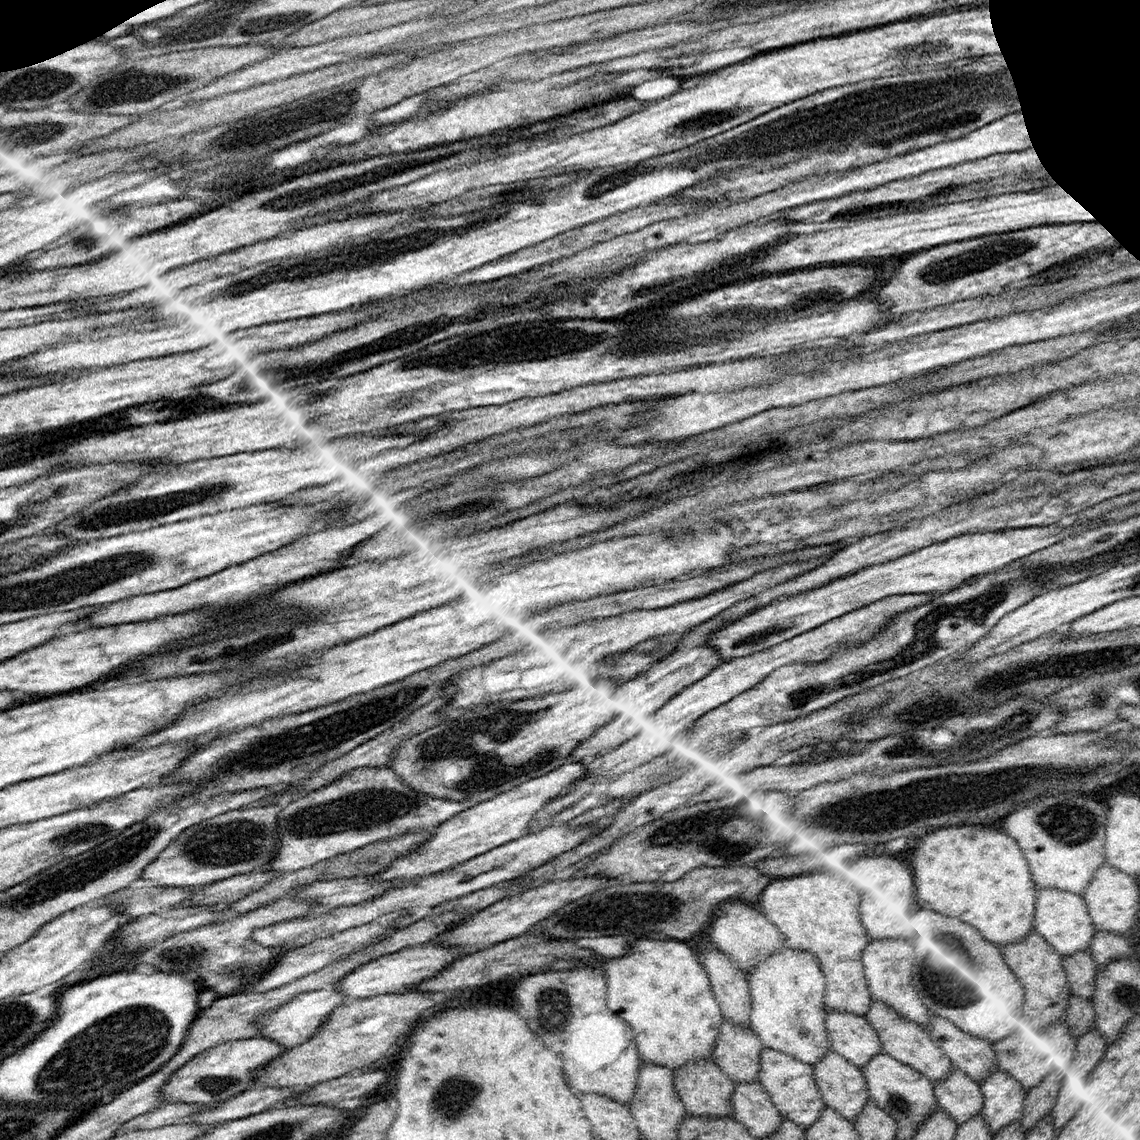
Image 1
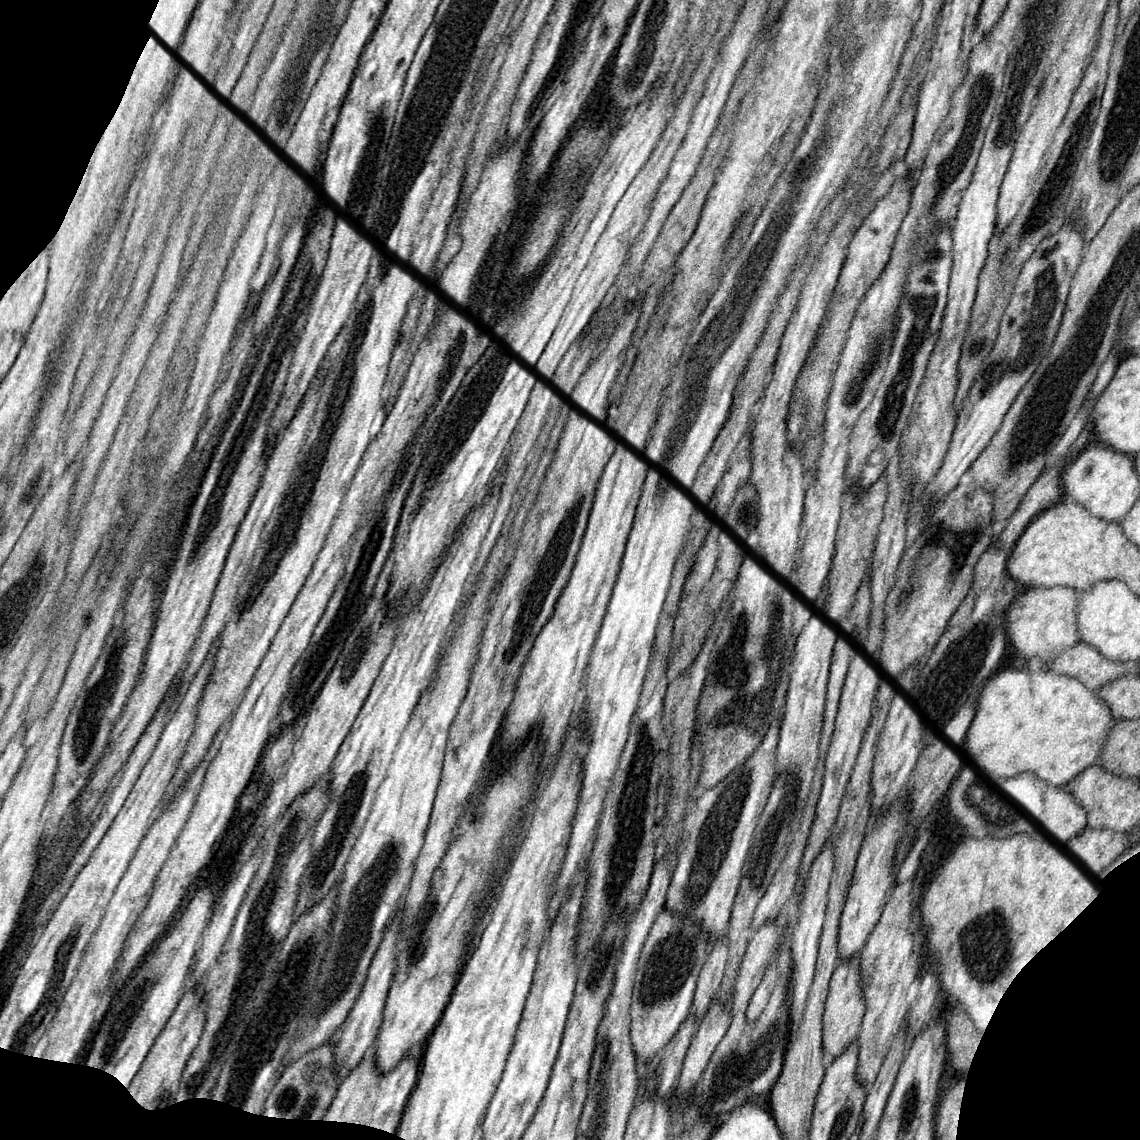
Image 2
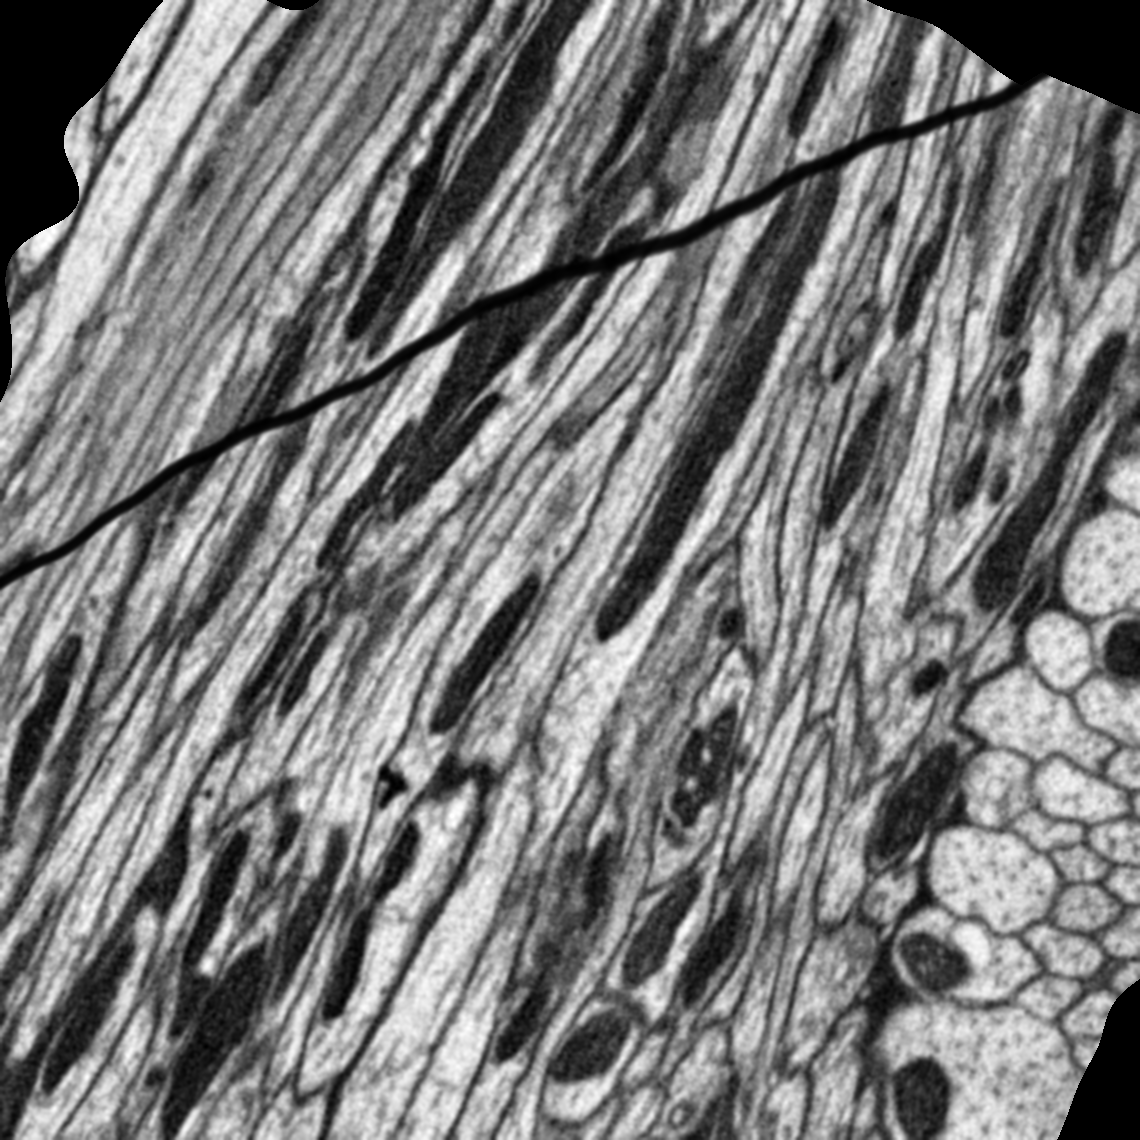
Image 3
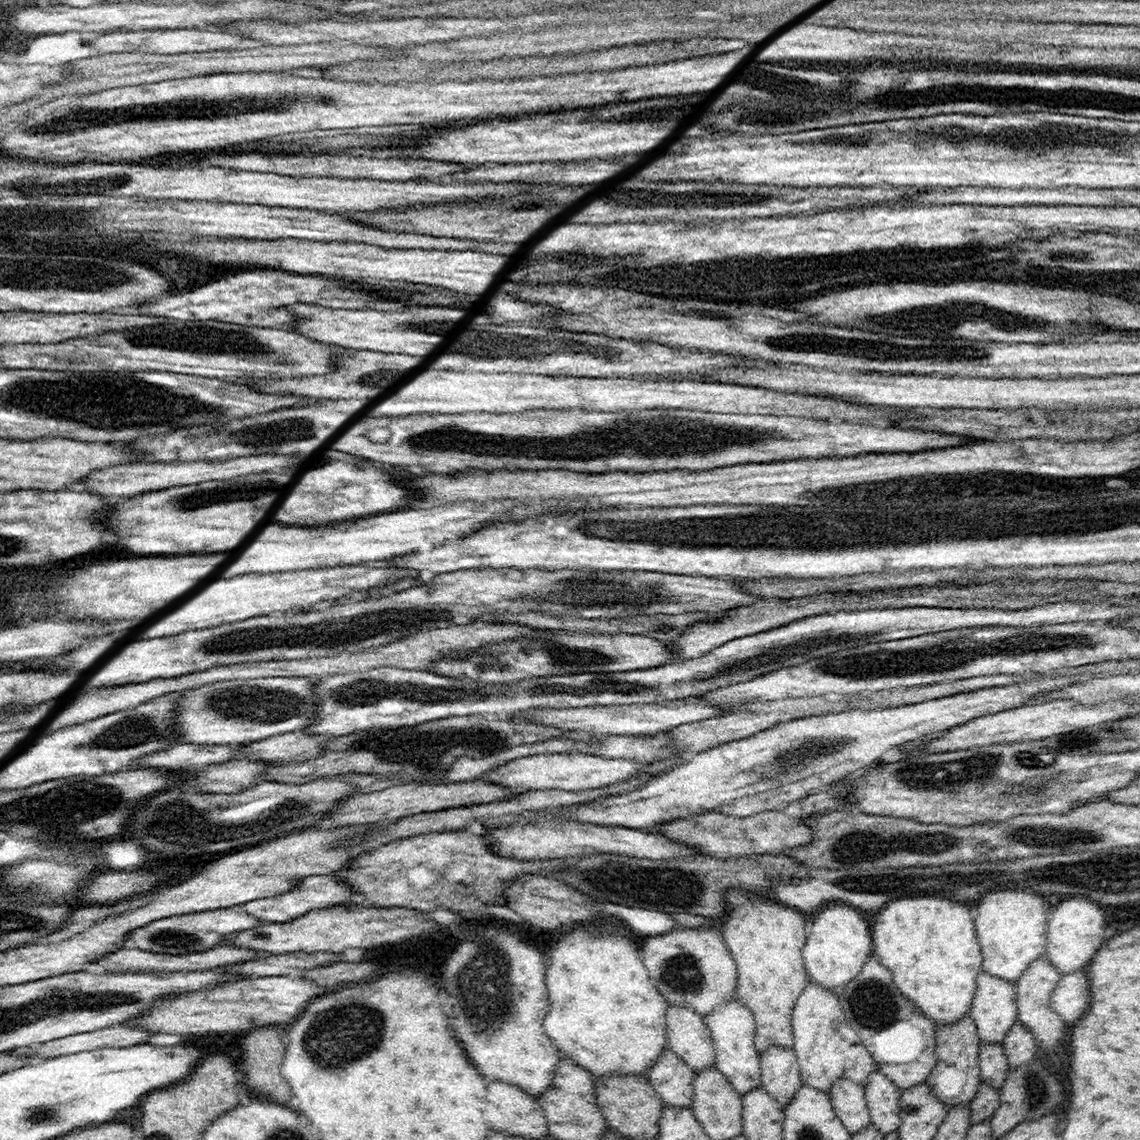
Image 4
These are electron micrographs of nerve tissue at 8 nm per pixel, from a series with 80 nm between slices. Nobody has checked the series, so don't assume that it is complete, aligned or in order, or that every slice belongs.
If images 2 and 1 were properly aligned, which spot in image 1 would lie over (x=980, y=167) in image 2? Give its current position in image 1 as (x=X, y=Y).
(x=1080, y=589)

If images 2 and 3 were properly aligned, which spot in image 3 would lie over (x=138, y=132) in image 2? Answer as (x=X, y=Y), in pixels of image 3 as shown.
(x=130, y=213)

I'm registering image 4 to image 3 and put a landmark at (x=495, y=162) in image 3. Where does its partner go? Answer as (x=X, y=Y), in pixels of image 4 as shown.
(x=952, y=153)

